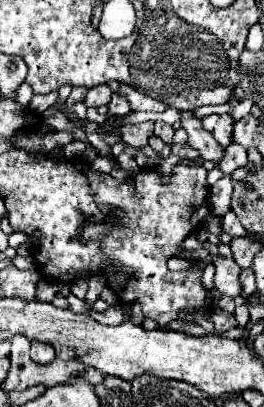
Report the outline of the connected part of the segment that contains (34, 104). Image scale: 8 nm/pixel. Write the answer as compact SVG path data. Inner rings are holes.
M54 90L54 92L50 92L50 94L44 94L44 96L36 94L36 96L30 100L28 108L30 108L32 112L36 112L36 114L42 114L42 112L48 110L50 106L54 106L56 102L58 102L58 90Z

